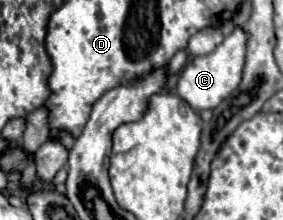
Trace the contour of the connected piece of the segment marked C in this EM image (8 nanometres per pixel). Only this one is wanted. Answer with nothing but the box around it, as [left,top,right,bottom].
[177,28,247,110]

